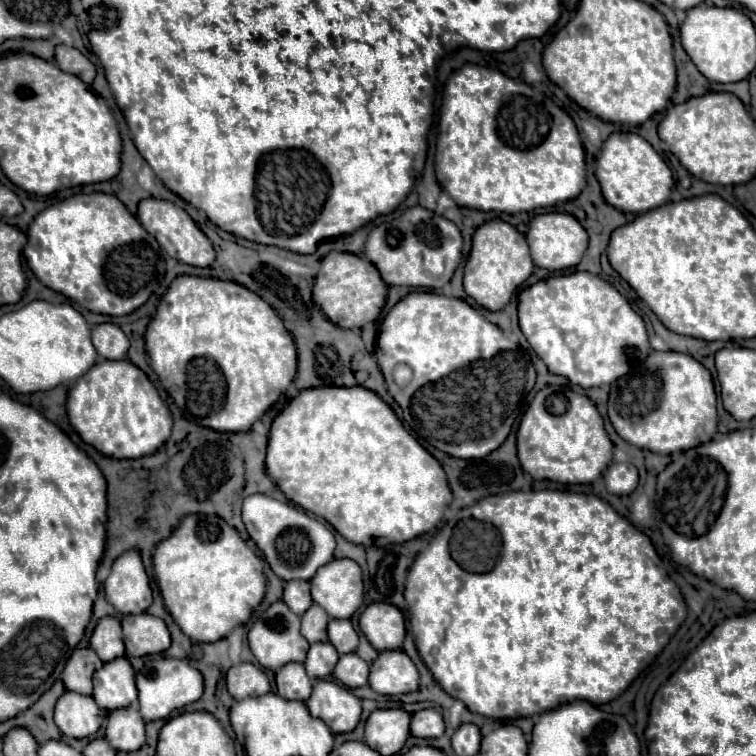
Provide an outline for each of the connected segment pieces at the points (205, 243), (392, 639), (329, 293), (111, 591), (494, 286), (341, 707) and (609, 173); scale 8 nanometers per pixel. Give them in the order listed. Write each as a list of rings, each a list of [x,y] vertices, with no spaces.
[[[145,199],[139,203],[139,221],[147,233],[151,233],[159,245],[177,261],[193,265],[193,267],[209,267],[215,261],[215,249],[211,241],[203,235],[203,231],[195,225],[195,221],[171,201],[161,199]]]
[[[371,603],[359,617],[359,629],[377,649],[401,649],[405,641],[405,619],[395,605]]]
[[[331,251],[323,257],[321,269],[313,287],[313,301],[323,309],[329,321],[343,329],[361,329],[369,321],[375,321],[387,299],[387,283],[379,277],[379,271],[371,261],[353,253]]]
[[[139,551],[121,553],[111,567],[111,575],[105,585],[107,601],[119,613],[143,613],[153,603],[151,583],[141,561]]]
[[[487,221],[473,235],[473,247],[465,265],[465,293],[475,299],[477,305],[489,311],[503,309],[515,291],[529,279],[533,273],[533,261],[529,255],[527,239],[505,221]]]
[[[325,679],[313,685],[307,709],[313,717],[323,719],[333,733],[351,733],[361,719],[361,699],[349,689]]]
[[[623,131],[611,133],[603,143],[595,175],[605,201],[623,213],[645,213],[667,203],[673,187],[673,173],[659,153],[643,137]]]

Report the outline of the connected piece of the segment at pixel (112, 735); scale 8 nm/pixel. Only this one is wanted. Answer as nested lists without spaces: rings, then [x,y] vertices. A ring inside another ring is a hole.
[[[135,707],[115,709],[109,715],[105,737],[117,751],[137,751],[145,741],[143,719]]]

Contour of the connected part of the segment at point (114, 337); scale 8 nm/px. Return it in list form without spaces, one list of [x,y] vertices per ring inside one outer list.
[[[101,323],[101,325],[93,327],[91,337],[93,337],[93,345],[95,345],[101,359],[119,361],[119,359],[127,357],[129,339],[125,337],[125,333],[117,325]]]

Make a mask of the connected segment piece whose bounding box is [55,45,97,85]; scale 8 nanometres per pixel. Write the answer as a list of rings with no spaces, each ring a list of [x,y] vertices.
[[[67,45],[55,47],[55,63],[59,65],[59,69],[63,69],[65,73],[77,75],[87,85],[93,83],[95,73],[97,73],[95,65],[81,51],[77,51],[73,47],[67,47]]]

